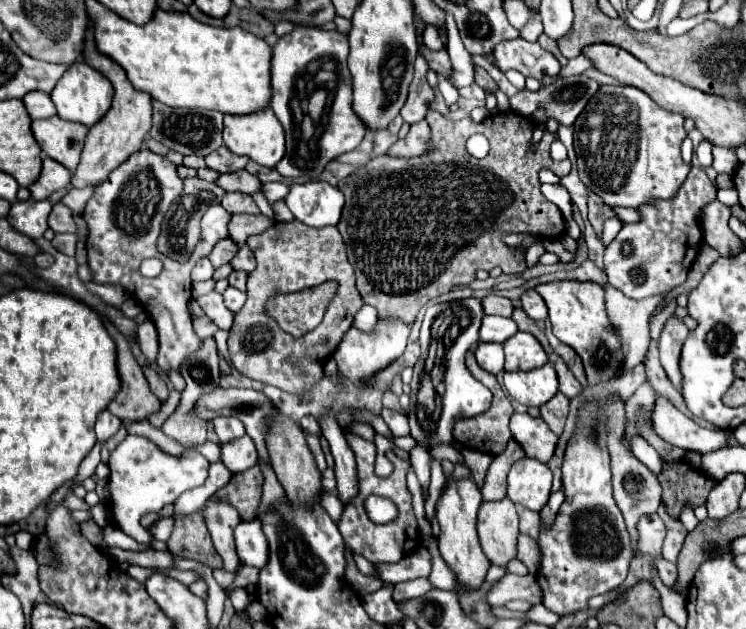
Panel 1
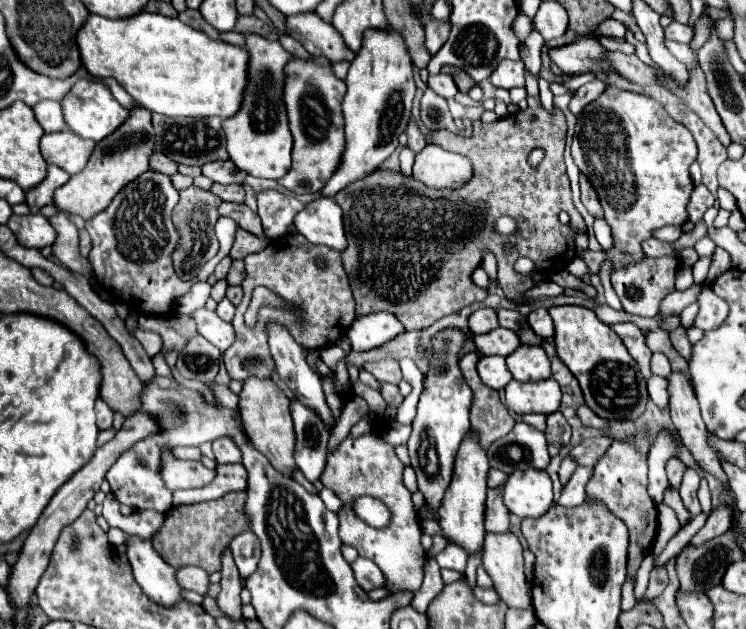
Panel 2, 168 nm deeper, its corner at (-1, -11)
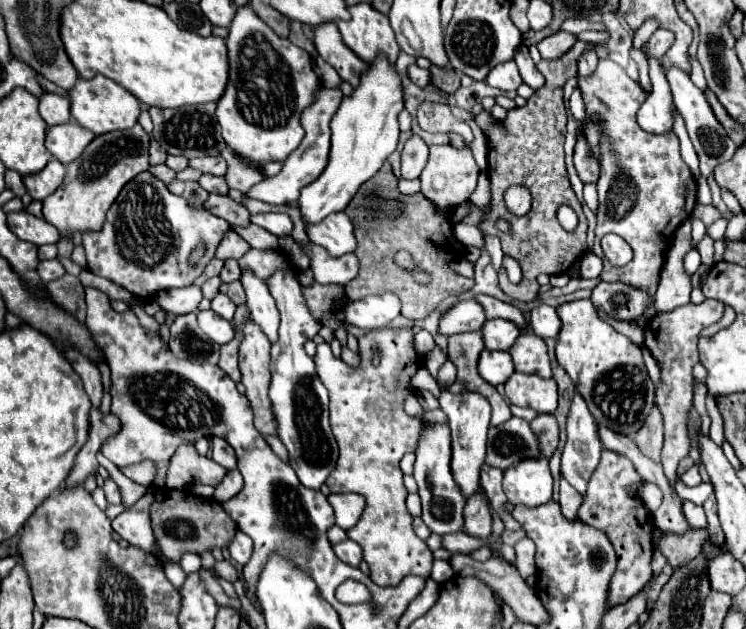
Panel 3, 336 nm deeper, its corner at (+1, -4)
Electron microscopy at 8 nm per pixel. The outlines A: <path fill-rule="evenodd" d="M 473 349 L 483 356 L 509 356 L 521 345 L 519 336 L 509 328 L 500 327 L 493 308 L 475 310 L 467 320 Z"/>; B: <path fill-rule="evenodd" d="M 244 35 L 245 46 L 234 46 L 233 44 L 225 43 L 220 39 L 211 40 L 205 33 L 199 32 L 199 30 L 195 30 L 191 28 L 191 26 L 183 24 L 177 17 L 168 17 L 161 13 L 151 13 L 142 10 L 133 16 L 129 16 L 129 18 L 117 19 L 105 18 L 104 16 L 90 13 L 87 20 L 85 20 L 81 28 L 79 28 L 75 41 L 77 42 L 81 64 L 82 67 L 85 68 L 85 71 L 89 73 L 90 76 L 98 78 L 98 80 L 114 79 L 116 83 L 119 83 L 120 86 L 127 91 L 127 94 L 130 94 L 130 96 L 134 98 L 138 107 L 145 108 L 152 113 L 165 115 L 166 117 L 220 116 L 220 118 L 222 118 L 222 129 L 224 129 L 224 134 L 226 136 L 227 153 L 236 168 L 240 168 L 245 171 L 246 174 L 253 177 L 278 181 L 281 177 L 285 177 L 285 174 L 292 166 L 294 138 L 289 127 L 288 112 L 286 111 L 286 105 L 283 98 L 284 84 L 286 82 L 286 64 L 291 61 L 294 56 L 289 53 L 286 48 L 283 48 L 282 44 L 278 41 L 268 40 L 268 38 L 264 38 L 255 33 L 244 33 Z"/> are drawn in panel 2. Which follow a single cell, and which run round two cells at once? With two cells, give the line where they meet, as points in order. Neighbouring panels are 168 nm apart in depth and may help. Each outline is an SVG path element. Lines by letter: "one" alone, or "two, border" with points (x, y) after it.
A: two, border (499, 327), (497, 326), (490, 331), (471, 337)
B: two, border (244, 46), (248, 60), (245, 66), (246, 83), (240, 105), (233, 115), (222, 119)

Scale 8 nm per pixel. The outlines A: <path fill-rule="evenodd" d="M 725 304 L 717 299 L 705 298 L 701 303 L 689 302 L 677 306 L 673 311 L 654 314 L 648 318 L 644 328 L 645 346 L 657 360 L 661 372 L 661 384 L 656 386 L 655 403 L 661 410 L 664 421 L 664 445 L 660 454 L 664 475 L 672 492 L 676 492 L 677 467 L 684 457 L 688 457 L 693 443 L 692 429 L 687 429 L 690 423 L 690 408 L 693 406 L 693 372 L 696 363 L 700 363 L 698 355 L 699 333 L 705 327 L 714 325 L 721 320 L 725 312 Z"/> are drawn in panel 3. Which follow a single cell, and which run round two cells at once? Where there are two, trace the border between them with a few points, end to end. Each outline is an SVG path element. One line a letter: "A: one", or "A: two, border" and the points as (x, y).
A: one

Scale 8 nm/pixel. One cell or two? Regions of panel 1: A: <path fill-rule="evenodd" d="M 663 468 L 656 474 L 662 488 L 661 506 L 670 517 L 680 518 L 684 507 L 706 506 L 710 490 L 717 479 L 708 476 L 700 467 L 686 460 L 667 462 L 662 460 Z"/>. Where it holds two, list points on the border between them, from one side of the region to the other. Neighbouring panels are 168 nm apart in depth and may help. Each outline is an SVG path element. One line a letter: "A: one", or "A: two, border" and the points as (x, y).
A: one

